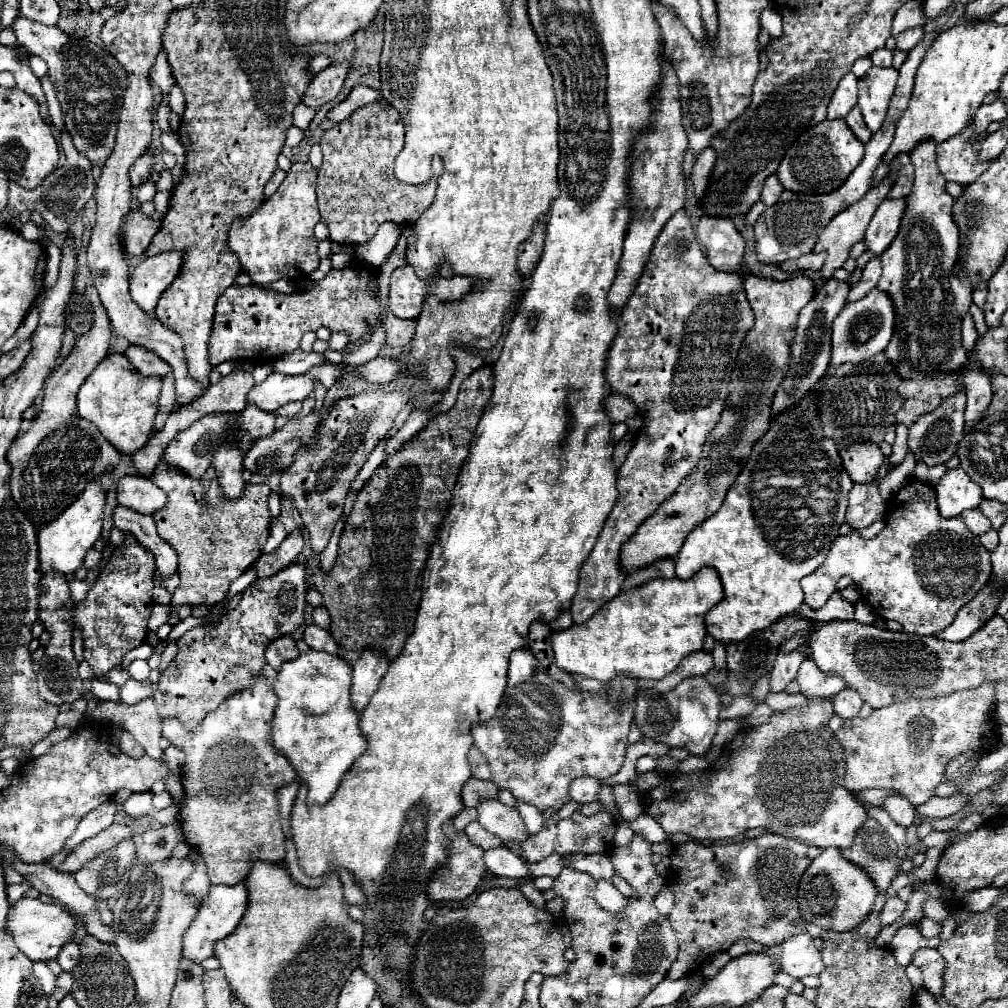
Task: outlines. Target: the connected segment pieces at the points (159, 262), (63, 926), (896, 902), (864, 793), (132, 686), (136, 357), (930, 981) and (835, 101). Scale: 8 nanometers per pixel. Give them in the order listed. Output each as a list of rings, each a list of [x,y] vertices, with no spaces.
[[[162,252],[138,262],[130,276],[130,294],[132,300],[138,302],[142,310],[146,310],[146,314],[154,316],[154,306],[158,298],[178,276],[182,262],[182,252]]]
[[[22,898],[10,908],[8,930],[14,934],[16,944],[30,960],[50,960],[56,958],[66,942],[72,942],[78,930],[78,920],[70,910],[58,904],[42,904],[38,898]]]
[[[890,898],[880,914],[880,922],[882,924],[892,924],[894,920],[898,920],[906,910],[906,902],[900,900],[900,898]]]
[[[860,790],[858,792],[860,798],[875,806],[881,806],[888,794],[892,794],[892,792],[884,792],[884,790]]]
[[[128,678],[122,686],[120,686],[120,700],[124,704],[136,704],[140,702],[142,698],[148,698],[152,696],[152,690],[150,686],[144,686],[142,682],[136,682],[132,678]]]
[[[130,346],[126,352],[126,358],[132,362],[132,366],[144,374],[144,376],[158,376],[164,378],[166,374],[170,374],[170,366],[166,366],[166,362],[162,362],[156,354],[150,354],[148,350],[142,350],[140,346]]]
[[[924,948],[920,950],[916,956],[914,956],[914,962],[922,974],[924,974],[924,988],[936,996],[942,994],[942,988],[944,988],[944,958],[938,954],[938,950],[932,950],[932,948]]]
[[[848,72],[840,80],[840,84],[828,104],[828,118],[830,120],[846,118],[848,112],[856,106],[856,98],[858,98],[858,78],[852,72]]]

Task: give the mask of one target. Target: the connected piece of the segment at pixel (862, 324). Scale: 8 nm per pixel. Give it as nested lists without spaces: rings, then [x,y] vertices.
[[[872,288],[862,300],[846,304],[844,310],[838,314],[838,318],[834,320],[830,370],[826,372],[826,376],[820,382],[824,382],[838,368],[838,364],[864,362],[864,360],[872,358],[874,354],[882,352],[888,346],[888,342],[894,334],[894,324],[896,324],[896,320],[894,320],[894,302],[880,288]]]

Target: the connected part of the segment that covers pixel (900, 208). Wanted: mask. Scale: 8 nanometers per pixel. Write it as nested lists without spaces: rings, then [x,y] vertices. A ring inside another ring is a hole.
[[[886,198],[878,206],[878,210],[874,212],[874,218],[872,218],[872,222],[866,230],[866,238],[864,238],[870,252],[880,256],[892,244],[892,240],[898,234],[904,210],[906,210],[906,200],[904,198],[900,198],[900,200]]]

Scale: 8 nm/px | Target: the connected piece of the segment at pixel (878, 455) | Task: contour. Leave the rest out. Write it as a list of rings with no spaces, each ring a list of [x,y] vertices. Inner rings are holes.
[[[852,444],[850,448],[842,448],[840,458],[852,482],[858,484],[874,482],[878,468],[884,462],[884,454],[876,444]]]

